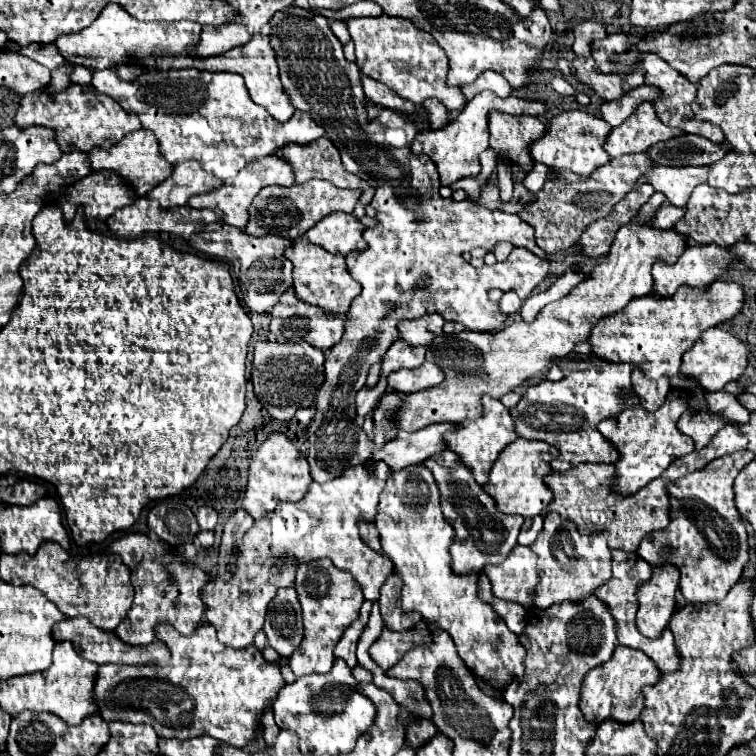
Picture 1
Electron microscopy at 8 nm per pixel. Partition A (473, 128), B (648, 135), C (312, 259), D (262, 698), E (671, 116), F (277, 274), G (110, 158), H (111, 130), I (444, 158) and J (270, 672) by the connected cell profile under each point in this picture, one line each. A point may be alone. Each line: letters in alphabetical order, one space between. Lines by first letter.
A I
B
C
D J
E
F
G
H

